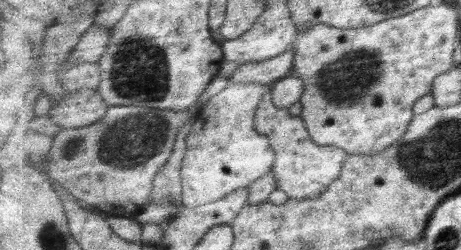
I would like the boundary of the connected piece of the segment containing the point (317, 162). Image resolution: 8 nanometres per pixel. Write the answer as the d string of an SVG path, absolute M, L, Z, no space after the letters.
M267 94L255 116L259 131L273 137L273 145L278 160L272 173L278 178L278 189L284 190L290 198L305 200L321 197L339 177L342 176L346 162L351 154L339 146L321 146L310 133L307 119L293 117L291 109L283 109L274 104L272 94Z

